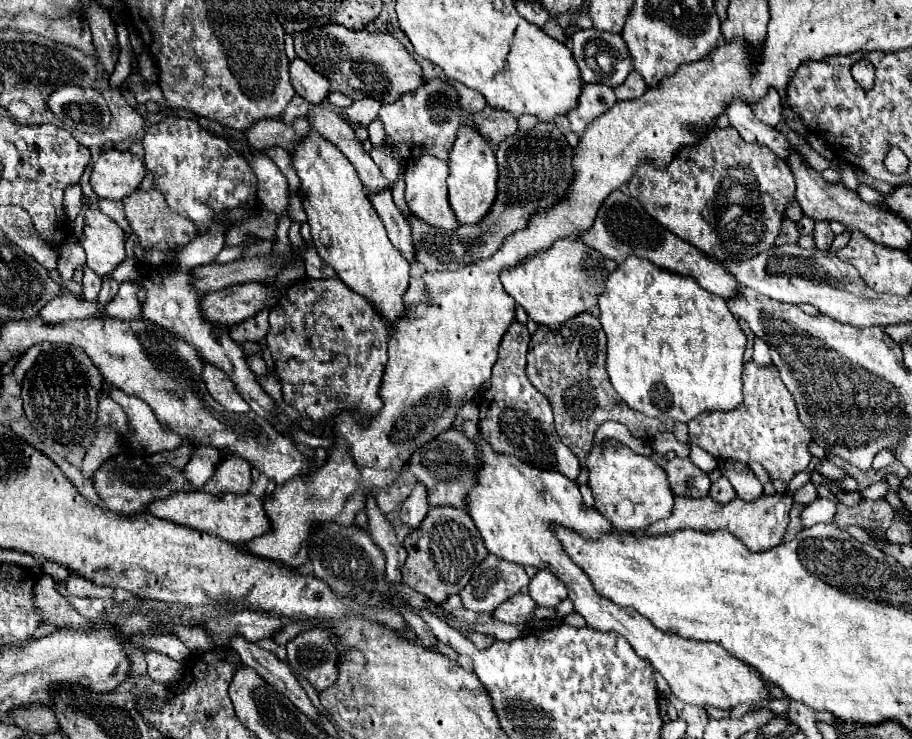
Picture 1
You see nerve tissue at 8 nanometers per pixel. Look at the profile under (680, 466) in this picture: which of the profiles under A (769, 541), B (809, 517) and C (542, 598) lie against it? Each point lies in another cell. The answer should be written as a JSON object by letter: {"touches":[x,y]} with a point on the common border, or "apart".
{"A":{"touches":[691,498]},"B":"apart","C":"apart"}

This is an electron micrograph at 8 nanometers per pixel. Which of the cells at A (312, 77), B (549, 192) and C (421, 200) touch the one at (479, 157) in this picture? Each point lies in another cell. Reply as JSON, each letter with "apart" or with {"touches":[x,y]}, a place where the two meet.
{"A":"apart","B":{"touches":[496,193]},"C":{"touches":[448,195]}}

